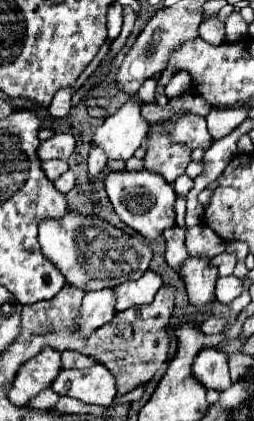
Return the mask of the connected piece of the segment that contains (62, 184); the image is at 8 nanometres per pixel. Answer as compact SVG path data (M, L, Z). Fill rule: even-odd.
M64 172L58 180L54 180L52 184L54 184L54 188L58 188L58 192L62 192L62 194L66 194L66 192L70 192L72 188L74 188L74 182L76 182L76 176L74 176L74 172Z

